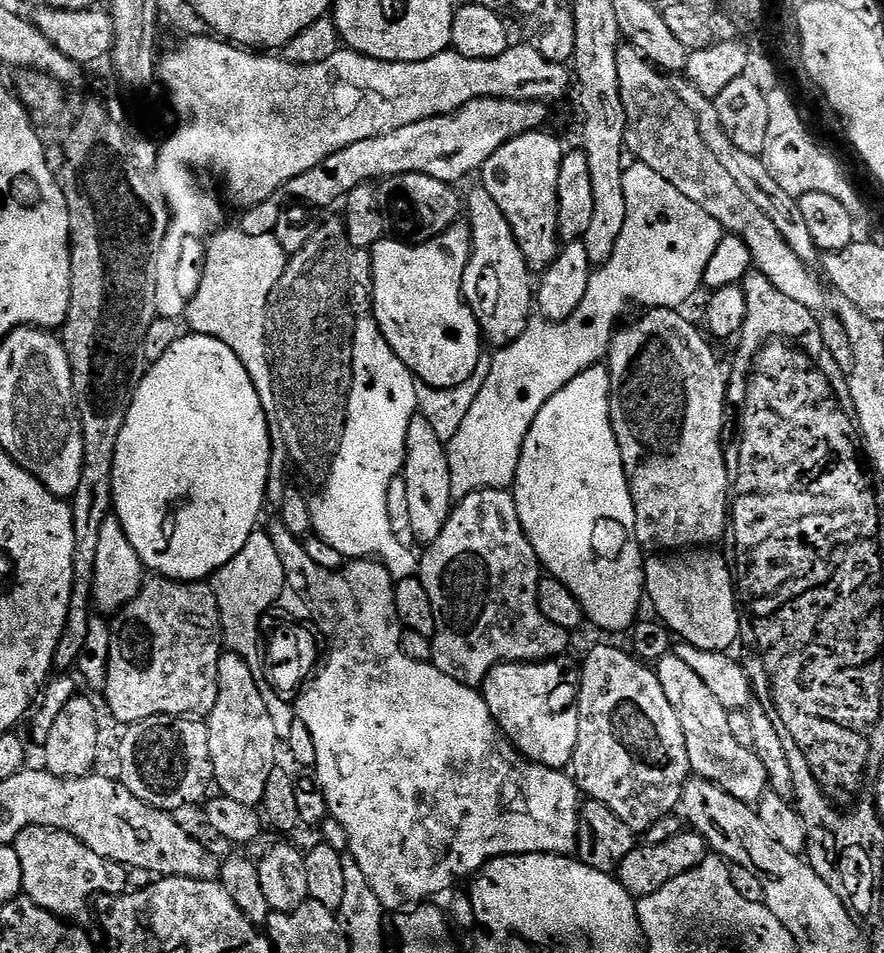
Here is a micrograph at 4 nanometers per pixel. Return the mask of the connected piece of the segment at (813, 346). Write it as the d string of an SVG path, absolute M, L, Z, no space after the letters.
M749 274L742 281L744 289L744 309L746 310L746 318L744 324L740 327L738 343L736 348L736 361L732 364L732 372L736 378L742 378L746 375L746 370L750 368L752 360L750 356L754 356L760 338L766 338L770 334L784 334L784 336L794 336L794 334L817 334L814 342L806 342L808 352L818 360L818 366L826 372L826 376L832 380L834 386L834 394L838 394L838 399L842 401L848 400L848 377L845 369L839 368L834 362L834 358L828 355L824 350L824 339L820 333L820 320L814 315L813 309L802 306L800 302L788 304L786 300L780 300L780 291L770 283L763 274Z

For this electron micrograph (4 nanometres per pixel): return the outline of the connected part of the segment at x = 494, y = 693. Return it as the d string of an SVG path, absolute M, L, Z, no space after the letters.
M552 658L547 662L525 662L523 664L509 664L507 662L496 665L488 672L482 685L482 695L490 714L499 724L501 732L512 741L516 751L521 756L541 764L547 768L564 770L572 763L574 746L578 742L578 689L580 673L567 664L567 659Z

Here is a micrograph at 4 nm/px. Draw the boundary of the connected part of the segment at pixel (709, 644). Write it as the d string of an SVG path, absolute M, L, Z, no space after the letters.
M696 550L691 554L652 554L644 561L644 591L656 607L655 615L672 629L683 643L707 652L731 649L736 640L736 620L728 605L728 592L712 580L708 572L716 568L712 550Z

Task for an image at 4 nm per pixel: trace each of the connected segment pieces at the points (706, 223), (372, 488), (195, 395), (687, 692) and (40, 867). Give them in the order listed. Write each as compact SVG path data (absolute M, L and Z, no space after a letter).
M632 162L623 169L622 191L625 194L626 218L618 234L616 245L607 261L589 275L588 285L578 302L578 310L570 318L559 322L529 323L528 327L510 344L503 345L500 352L491 357L492 372L485 385L478 391L470 408L468 420L462 422L459 435L450 443L452 465L452 491L456 494L477 492L483 488L504 488L515 485L516 461L520 459L520 448L526 434L542 406L562 386L578 378L588 368L595 368L607 357L612 338L621 323L620 315L631 304L641 304L641 309L679 309L701 287L704 271L712 260L714 250L720 245L722 229L686 194L679 192L662 174L654 174L650 166Z
M375 318L356 320L354 330L354 358L352 359L352 386L348 399L346 430L342 438L342 446L332 462L332 472L323 485L324 493L320 501L311 505L312 527L315 535L324 540L334 550L353 561L375 558L383 564L393 577L404 578L413 571L414 556L407 548L405 541L396 536L391 529L390 515L387 513L387 490L391 480L401 475L406 454L406 434L410 430L410 422L418 415L419 387L412 371L394 354L394 350L386 342L380 324Z
M197 334L191 335L190 338L191 340L178 341L172 348L172 354L162 357L157 364L155 361L144 373L144 380L132 400L128 417L116 443L112 463L112 503L115 519L123 525L124 532L139 553L145 569L152 571L153 568L161 577L177 582L204 582L215 577L221 568L228 567L246 546L252 533L257 531L259 524L256 523L260 520L260 511L266 508L272 435L268 432L269 413L265 412L258 398L258 390L254 388L254 382L250 380L250 374L246 366L242 366L238 354L234 354L234 350L226 346L226 342L218 342L218 338Z
M669 654L655 661L654 671L670 706L682 722L686 738L686 750L690 758L690 769L699 779L717 784L726 794L738 798L743 804L755 805L769 791L767 770L752 748L746 748L735 741L730 732L732 721L729 709L723 708L706 690L706 682L682 662L680 656Z
M29 828L20 837L16 853L22 858L23 895L55 916L72 918L68 916L82 915L88 908L88 899L108 884L108 876L104 873L106 861L69 832Z

